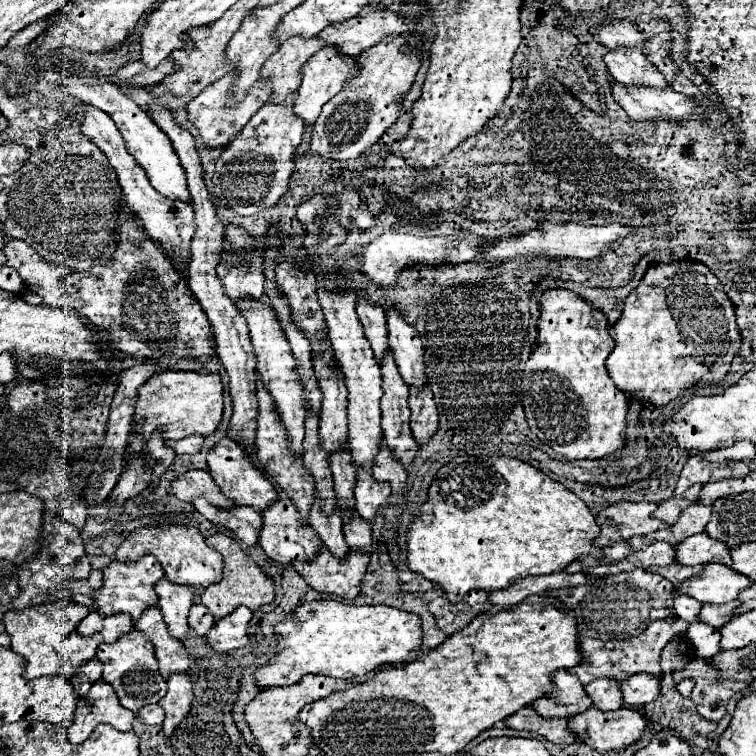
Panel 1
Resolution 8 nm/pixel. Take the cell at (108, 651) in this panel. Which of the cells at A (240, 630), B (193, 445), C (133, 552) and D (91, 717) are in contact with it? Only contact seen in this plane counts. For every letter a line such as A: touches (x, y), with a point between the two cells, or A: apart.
A: apart
B: apart
C: apart
D: touches (117, 696)

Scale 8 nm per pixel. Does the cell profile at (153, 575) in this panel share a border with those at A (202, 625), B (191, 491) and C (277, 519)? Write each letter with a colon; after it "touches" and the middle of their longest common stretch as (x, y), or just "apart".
A: apart
B: apart
C: apart

